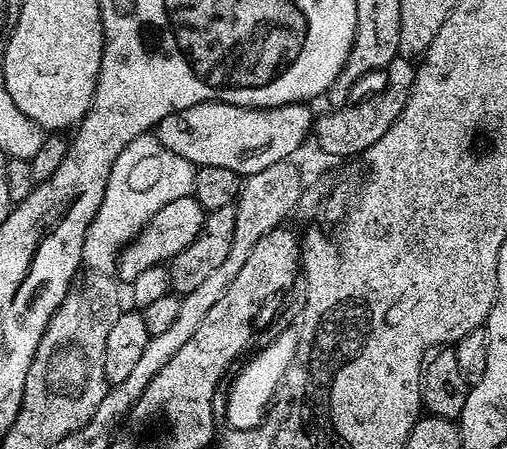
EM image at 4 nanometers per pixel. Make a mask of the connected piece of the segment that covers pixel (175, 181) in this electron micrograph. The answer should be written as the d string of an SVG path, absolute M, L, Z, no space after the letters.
M152 133L139 136L119 152L99 204L99 212L91 220L83 240L81 261L86 271L94 274L113 274L121 250L161 208L171 200L192 195L197 171L183 156L163 148Z

